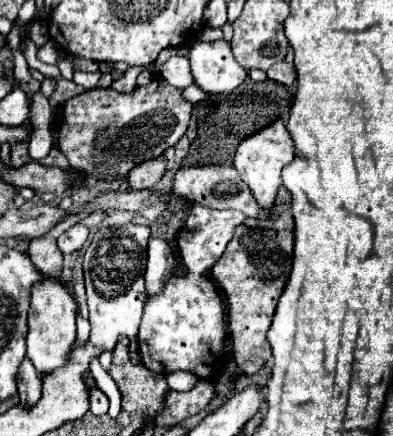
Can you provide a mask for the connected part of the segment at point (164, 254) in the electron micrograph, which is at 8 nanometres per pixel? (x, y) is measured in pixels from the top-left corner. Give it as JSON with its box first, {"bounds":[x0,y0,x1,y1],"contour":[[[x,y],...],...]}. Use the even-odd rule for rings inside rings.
{"bounds":[146,238,176,296],"contour":[[[162,238],[148,240],[148,268],[146,268],[146,292],[154,296],[162,290],[164,282],[172,276],[176,266],[172,246]]]}

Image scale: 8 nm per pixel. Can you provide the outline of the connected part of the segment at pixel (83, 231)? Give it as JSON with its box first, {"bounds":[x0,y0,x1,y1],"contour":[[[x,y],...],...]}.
{"bounds":[58,224,90,254],"contour":[[[76,224],[72,226],[68,232],[64,232],[60,238],[58,238],[58,248],[62,254],[72,254],[76,250],[80,250],[88,238],[90,230],[84,226],[84,224]]]}

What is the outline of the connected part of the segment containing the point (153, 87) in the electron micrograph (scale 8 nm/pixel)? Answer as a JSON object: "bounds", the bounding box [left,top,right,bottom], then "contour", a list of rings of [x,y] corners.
{"bounds":[58,78,194,180],"contour":[[[152,78],[148,86],[138,86],[130,94],[118,94],[112,88],[86,90],[62,106],[66,128],[62,126],[58,132],[58,148],[70,166],[84,176],[98,180],[126,178],[134,166],[176,146],[186,134],[192,110],[194,104],[184,100],[182,90],[172,88],[162,78]]]}

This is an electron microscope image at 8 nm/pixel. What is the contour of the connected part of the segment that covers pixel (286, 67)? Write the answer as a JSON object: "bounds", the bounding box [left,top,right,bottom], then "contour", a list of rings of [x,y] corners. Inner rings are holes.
{"bounds":[266,60,296,86],"contour":[[[284,60],[278,62],[278,64],[274,64],[266,74],[268,74],[270,80],[282,82],[286,86],[292,86],[296,82],[296,70],[294,70],[294,66],[288,64],[288,62],[284,62]]]}

